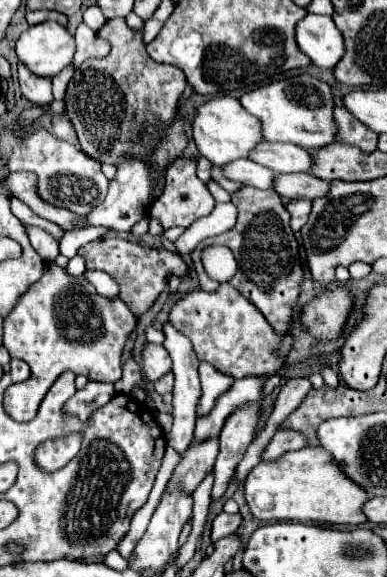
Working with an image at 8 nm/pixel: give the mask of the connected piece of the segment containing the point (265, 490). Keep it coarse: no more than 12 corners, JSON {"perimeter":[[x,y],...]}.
{"perimeter":[[321,447],[259,463],[261,521],[361,525],[369,493]]}

